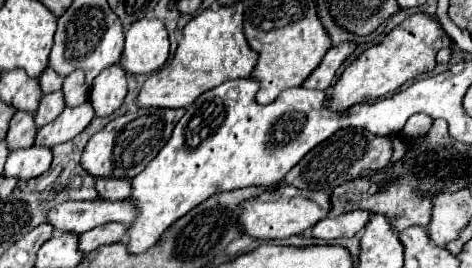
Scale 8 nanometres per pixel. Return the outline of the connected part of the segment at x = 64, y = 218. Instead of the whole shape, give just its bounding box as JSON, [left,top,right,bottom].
[47,200,133,234]

